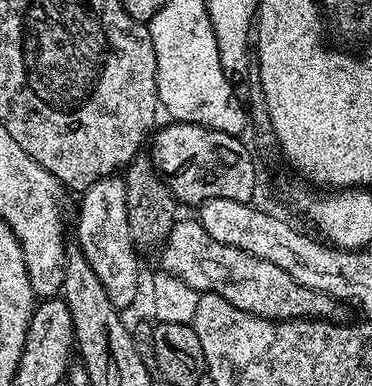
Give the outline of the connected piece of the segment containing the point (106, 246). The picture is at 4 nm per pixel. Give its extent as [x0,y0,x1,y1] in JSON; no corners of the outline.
[75,174,140,309]

